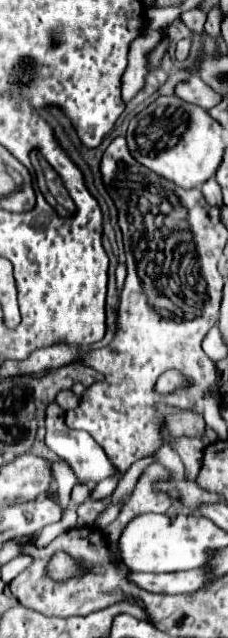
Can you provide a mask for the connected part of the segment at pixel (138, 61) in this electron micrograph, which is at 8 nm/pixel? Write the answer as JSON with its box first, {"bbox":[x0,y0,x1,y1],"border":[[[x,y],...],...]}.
{"bbox":[121,35,147,101],"border":[[[139,35],[133,43],[131,43],[131,49],[129,49],[129,63],[127,63],[127,69],[123,73],[123,81],[121,81],[121,87],[123,87],[123,99],[129,101],[143,85],[145,85],[145,75],[147,75],[147,61],[145,61],[145,53],[143,53],[143,35]]]}

